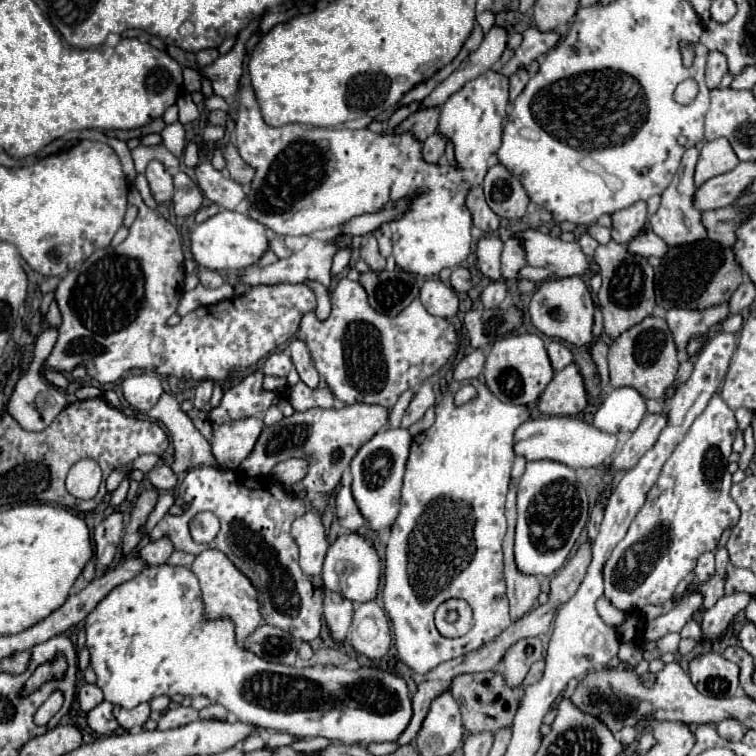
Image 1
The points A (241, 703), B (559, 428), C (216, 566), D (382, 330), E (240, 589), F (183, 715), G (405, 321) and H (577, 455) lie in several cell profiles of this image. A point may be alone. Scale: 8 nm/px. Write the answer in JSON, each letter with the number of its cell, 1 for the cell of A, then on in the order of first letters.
{"A":1,"B":2,"C":3,"D":4,"E":3,"F":5,"G":4,"H":2}

